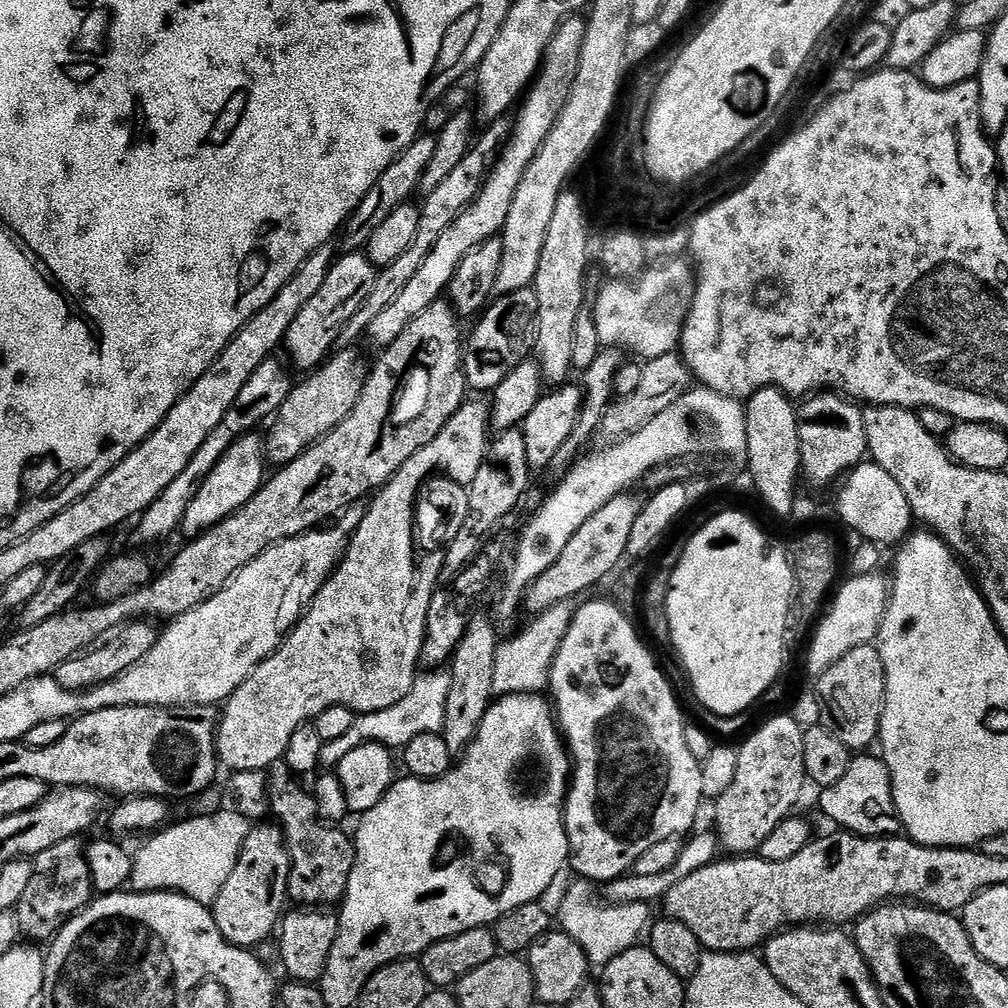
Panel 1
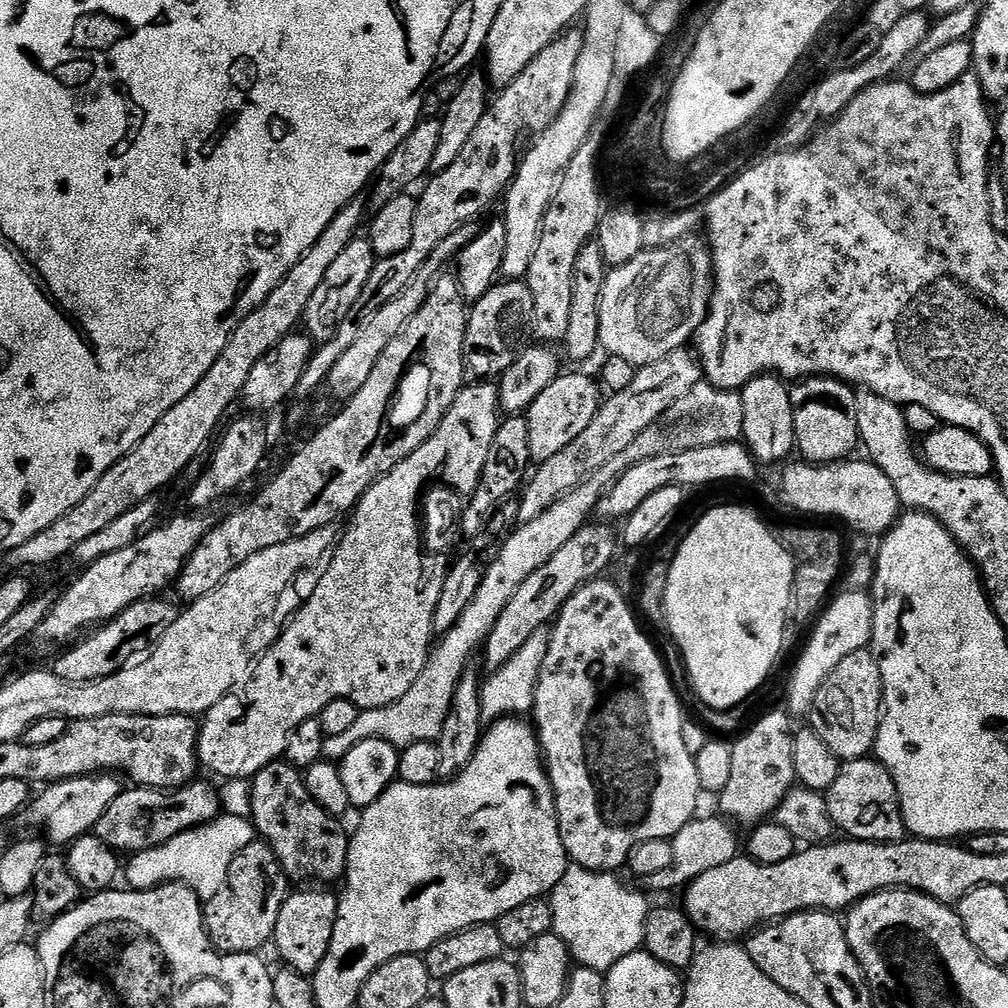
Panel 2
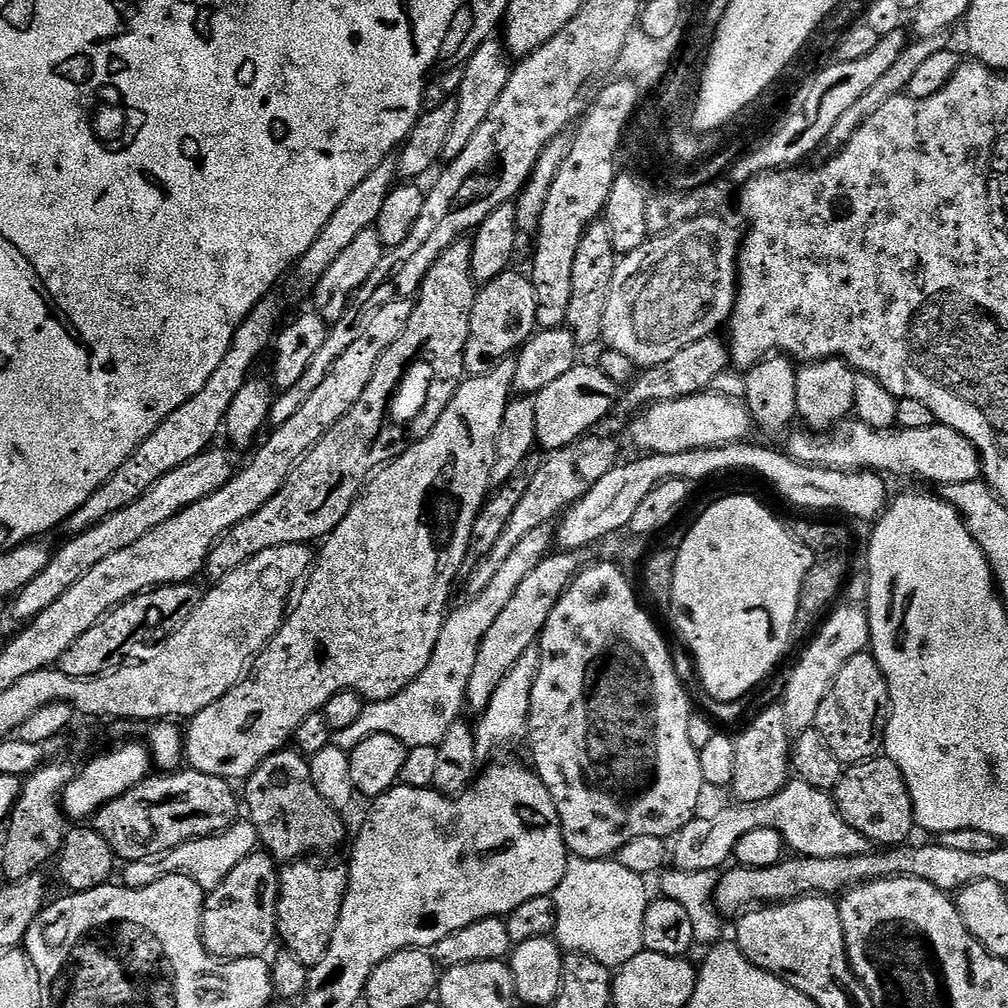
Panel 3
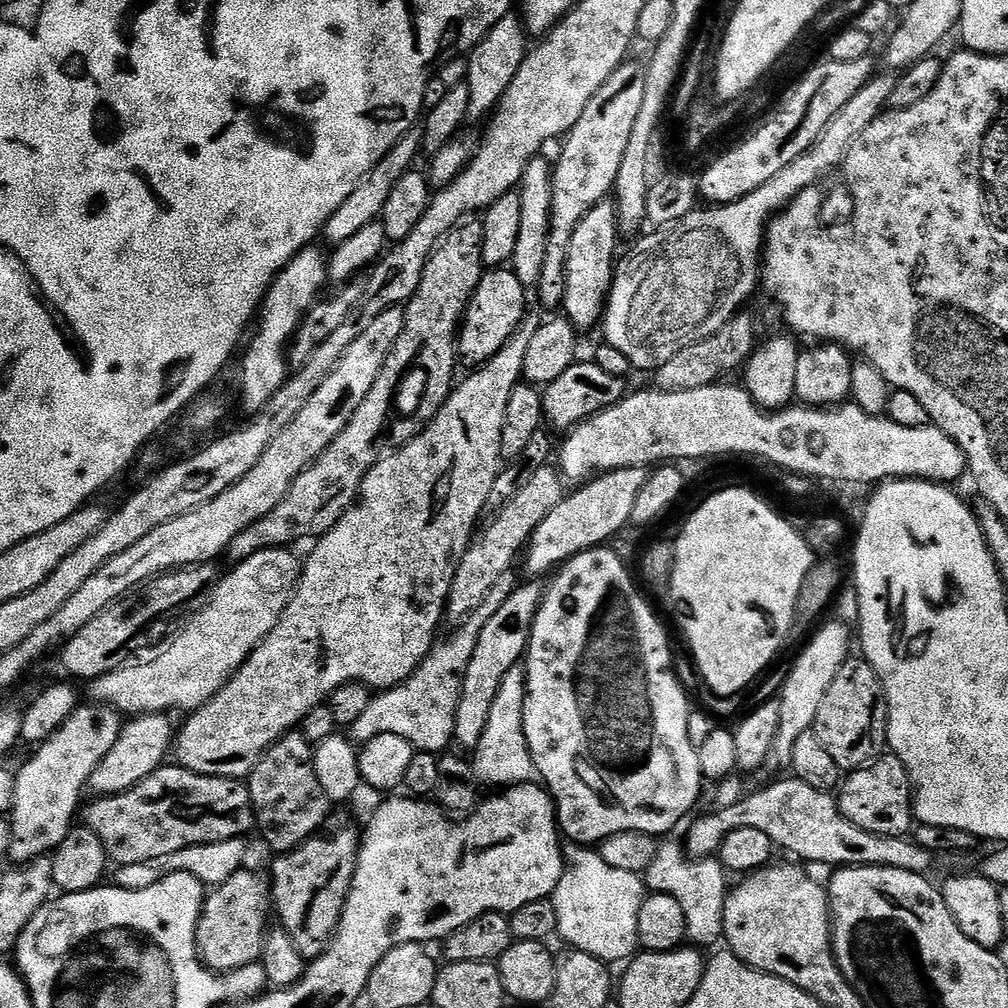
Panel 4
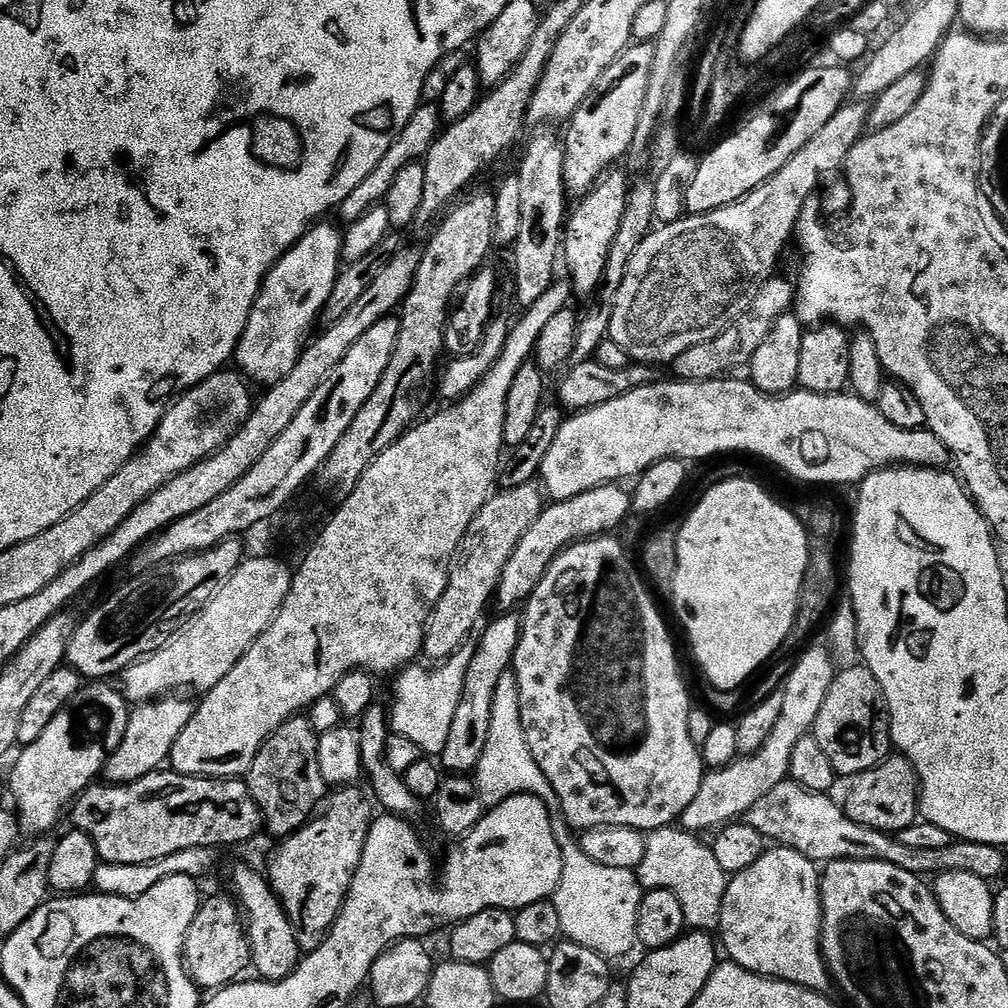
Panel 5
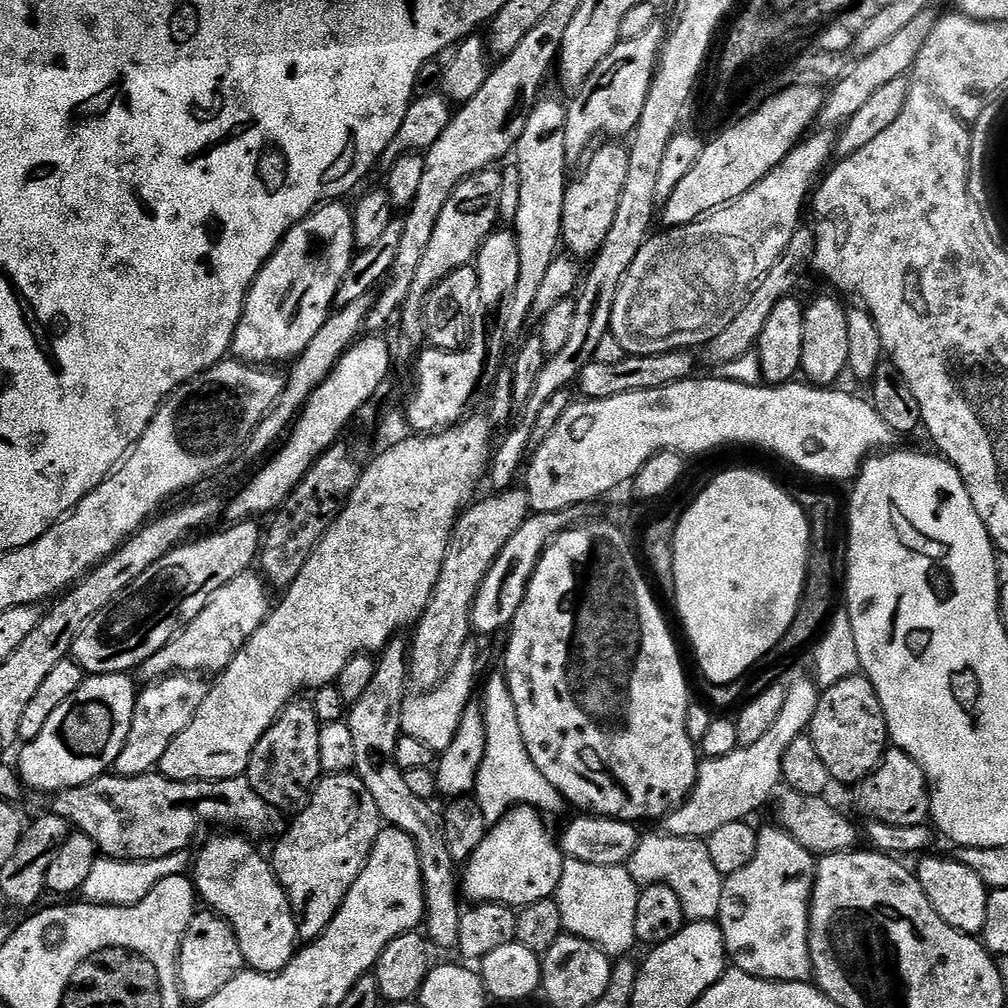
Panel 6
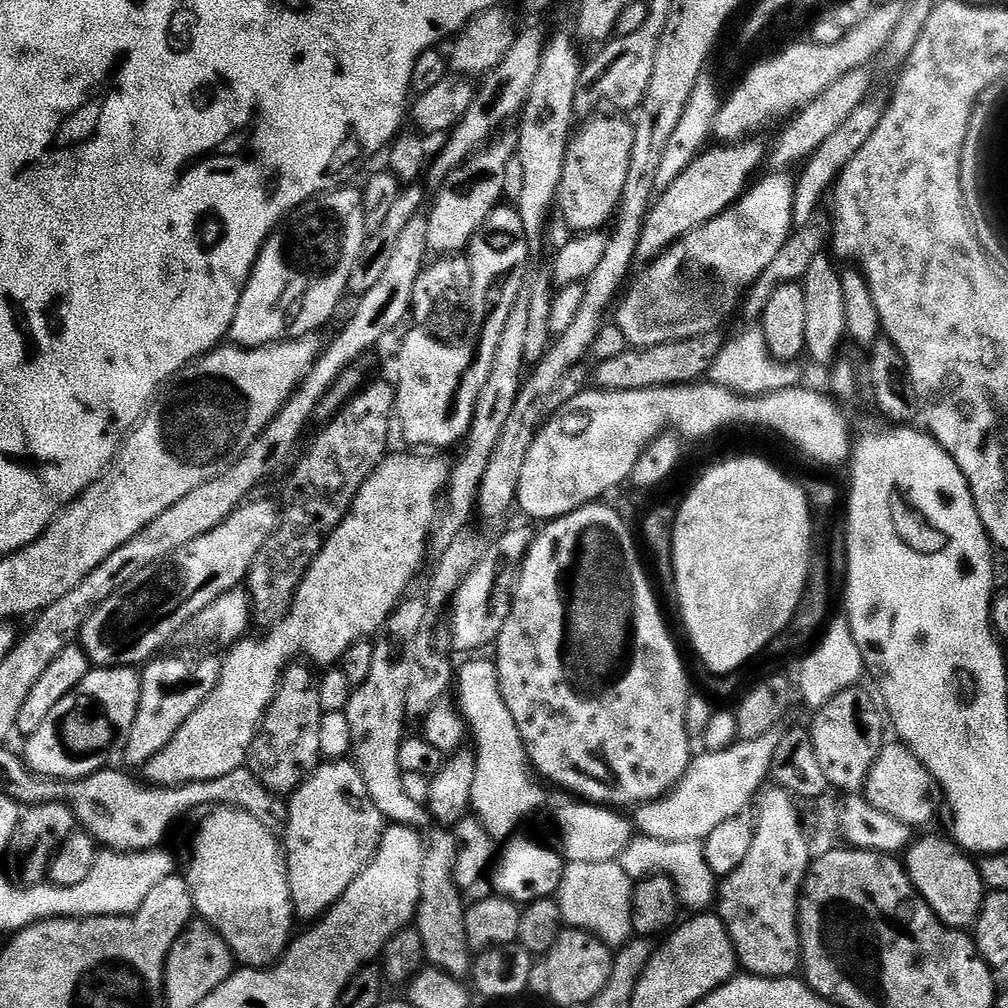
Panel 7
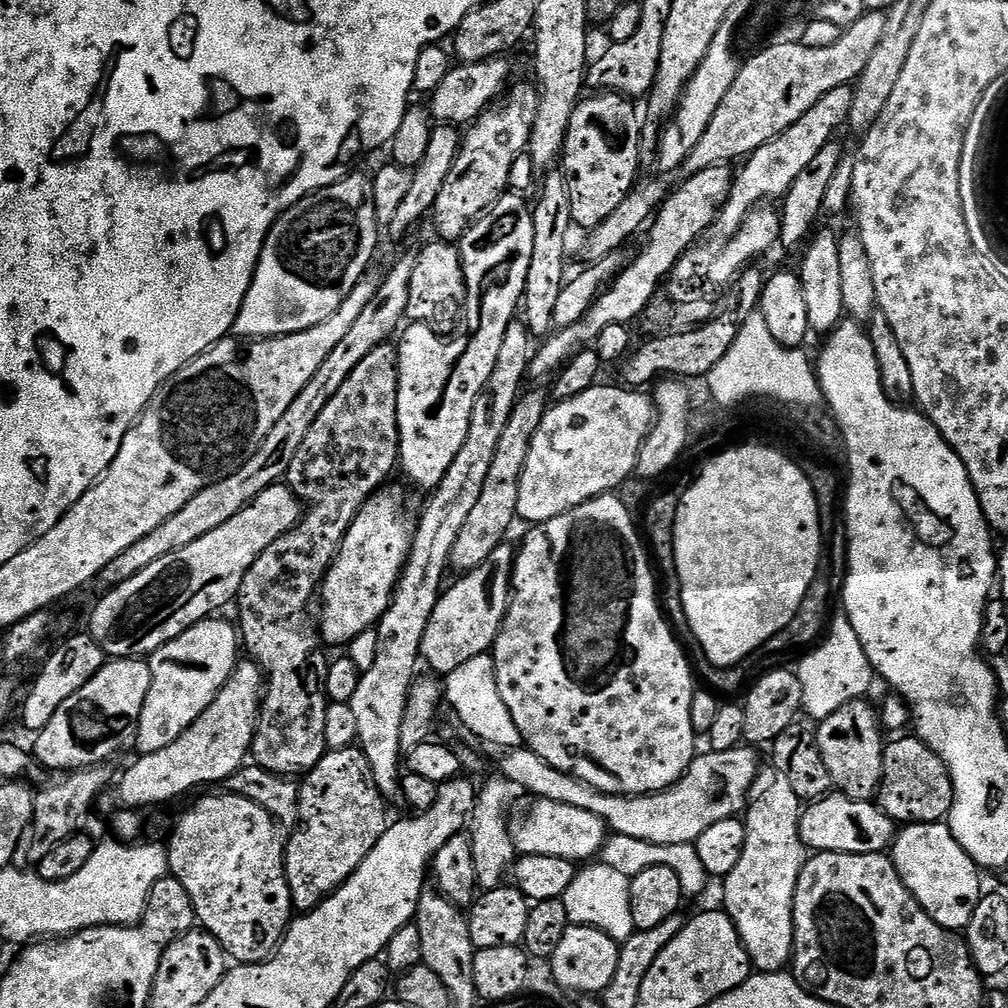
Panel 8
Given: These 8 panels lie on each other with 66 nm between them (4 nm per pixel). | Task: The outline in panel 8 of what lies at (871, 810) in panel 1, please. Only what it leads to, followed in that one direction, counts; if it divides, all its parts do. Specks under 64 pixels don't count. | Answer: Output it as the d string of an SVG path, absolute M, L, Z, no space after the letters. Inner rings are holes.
M908 734L901 740L885 743L884 761L880 774L878 803L890 819L901 825L935 824L943 821L952 811L952 779L938 754L930 750L915 735Z

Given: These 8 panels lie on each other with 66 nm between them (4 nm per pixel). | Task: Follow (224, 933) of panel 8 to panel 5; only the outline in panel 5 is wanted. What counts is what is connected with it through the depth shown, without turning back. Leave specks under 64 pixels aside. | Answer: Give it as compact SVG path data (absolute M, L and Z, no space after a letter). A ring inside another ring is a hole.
M240 864L232 872L230 892L246 913L248 941L252 951L251 967L254 972L256 968L255 975L262 980L285 980L300 964L302 953L294 938L290 918L269 884L267 875L263 871L255 872L254 869Z

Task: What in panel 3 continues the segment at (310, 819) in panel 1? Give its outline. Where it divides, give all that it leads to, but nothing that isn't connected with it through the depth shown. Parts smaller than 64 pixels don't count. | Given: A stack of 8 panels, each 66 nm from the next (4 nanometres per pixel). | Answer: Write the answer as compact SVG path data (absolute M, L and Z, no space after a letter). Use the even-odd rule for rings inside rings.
M285 746L250 774L242 788L246 816L256 828L260 844L277 862L291 862L315 857L315 852L336 852L348 836L341 813L314 786L310 778L309 757Z

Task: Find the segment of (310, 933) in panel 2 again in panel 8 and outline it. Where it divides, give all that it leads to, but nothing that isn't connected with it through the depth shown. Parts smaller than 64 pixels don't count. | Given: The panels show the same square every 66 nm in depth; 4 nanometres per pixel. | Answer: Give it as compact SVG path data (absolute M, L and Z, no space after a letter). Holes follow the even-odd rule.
M359 746L333 748L299 781L300 814L294 831L287 837L284 854L284 869L292 895L292 906L297 913L307 914L318 907L327 896L331 896L355 872L358 866L378 846L378 838L387 830L390 817L384 807L386 801L372 780L370 762Z

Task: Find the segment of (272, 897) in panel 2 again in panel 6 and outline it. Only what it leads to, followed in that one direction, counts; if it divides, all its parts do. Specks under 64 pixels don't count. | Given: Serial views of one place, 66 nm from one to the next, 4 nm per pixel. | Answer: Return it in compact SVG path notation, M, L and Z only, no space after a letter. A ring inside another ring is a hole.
M211 910L197 911L190 926L186 926L186 934L180 943L178 971L180 990L185 1001L189 1005L198 1006L214 998L214 994L218 994L226 982L240 975L245 968L242 946L238 946L236 931L228 925L228 921Z

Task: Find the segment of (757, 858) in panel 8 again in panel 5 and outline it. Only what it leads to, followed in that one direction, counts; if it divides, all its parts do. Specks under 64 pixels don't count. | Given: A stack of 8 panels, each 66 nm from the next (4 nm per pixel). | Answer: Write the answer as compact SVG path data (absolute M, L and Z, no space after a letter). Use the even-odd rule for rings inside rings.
M783 846L769 847L762 854L762 858L754 862L754 866L746 866L746 870L735 873L727 881L719 916L718 940L723 951L724 948L728 951L727 959L759 976L769 976L772 980L785 980L815 992L827 993L828 987L831 989L834 981L828 974L828 964L824 961L823 950L820 949L821 875L817 861L798 854L798 850Z

